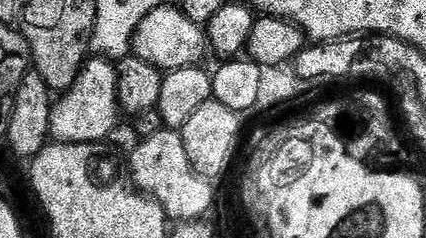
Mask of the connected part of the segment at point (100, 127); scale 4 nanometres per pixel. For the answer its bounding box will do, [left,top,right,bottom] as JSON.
[48,60,118,147]

